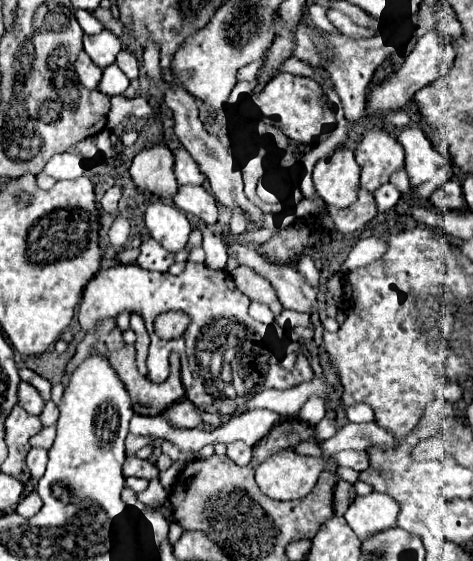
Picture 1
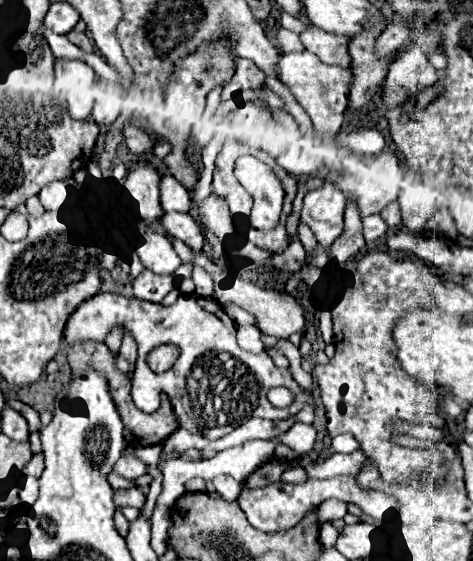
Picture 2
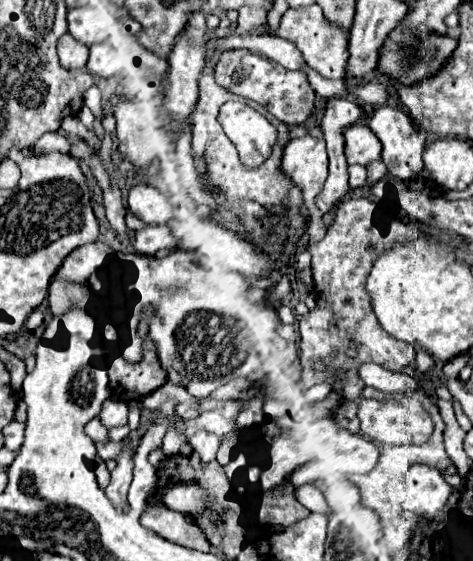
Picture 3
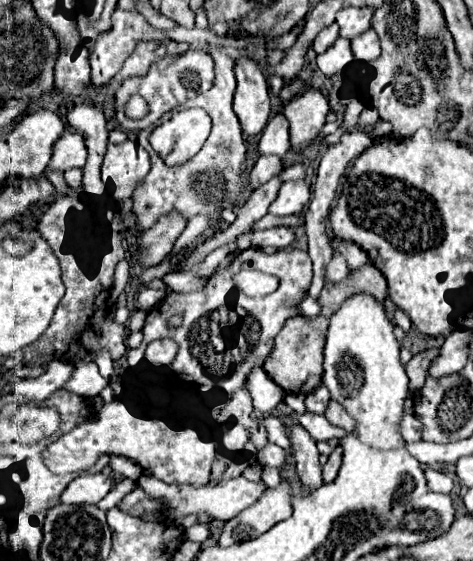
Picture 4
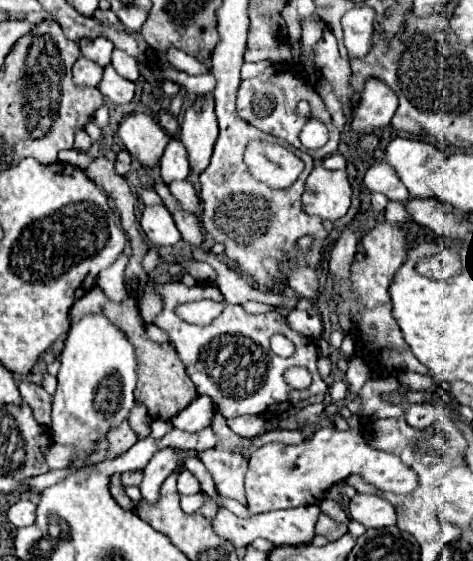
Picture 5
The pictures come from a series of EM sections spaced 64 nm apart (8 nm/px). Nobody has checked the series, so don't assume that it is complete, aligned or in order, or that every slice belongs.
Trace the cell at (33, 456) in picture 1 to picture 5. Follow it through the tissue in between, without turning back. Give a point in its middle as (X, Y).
(58, 457)

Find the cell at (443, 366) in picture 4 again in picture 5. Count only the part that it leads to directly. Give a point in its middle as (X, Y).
(0, 383)

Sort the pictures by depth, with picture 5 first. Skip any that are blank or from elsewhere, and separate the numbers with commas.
5, 4, 3, 2, 1

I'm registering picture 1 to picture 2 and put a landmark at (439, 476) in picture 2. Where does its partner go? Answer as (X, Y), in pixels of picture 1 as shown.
(449, 446)

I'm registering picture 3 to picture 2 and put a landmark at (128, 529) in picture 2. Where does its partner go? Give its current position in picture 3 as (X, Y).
(109, 481)

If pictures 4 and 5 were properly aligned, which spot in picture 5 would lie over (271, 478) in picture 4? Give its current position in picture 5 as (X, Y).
(189, 506)

